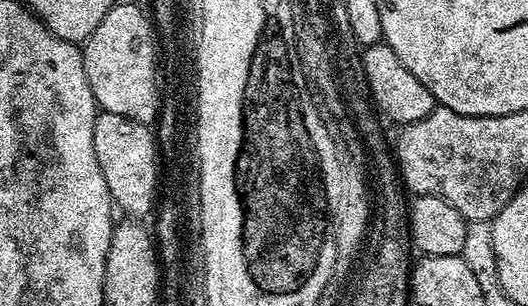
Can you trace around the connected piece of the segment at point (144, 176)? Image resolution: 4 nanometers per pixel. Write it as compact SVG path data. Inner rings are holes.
M104 112L98 113L93 125L95 160L99 160L103 180L107 180L110 199L118 211L126 210L129 216L141 216L137 214L145 214L151 208L153 210L153 201L157 202L159 198L158 139L149 129L144 122Z

